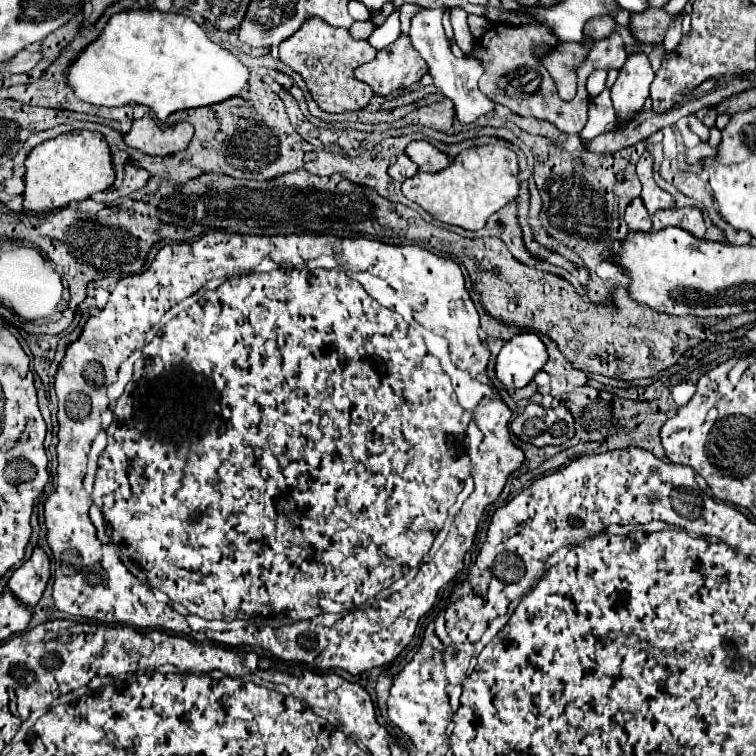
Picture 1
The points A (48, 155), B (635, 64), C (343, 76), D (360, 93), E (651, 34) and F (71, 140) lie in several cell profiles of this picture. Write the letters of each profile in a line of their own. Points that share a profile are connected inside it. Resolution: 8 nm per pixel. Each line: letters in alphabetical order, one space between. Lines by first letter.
A F
B
C D
E

